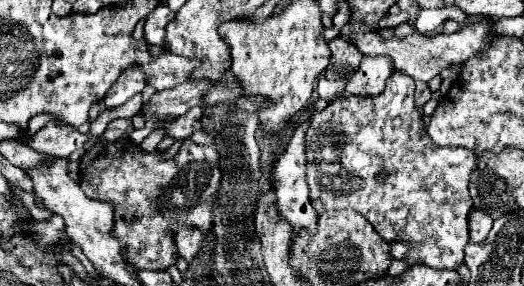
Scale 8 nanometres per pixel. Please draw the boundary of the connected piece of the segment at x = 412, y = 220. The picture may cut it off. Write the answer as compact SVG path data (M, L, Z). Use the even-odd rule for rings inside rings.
M395 71L385 85L385 91L381 95L375 97L367 97L367 99L359 99L355 95L351 97L343 97L343 99L335 99L331 101L323 111L315 111L309 121L307 121L307 133L305 133L305 147L307 147L307 185L311 189L311 203L315 207L317 213L329 211L329 209L353 209L357 213L361 213L373 227L375 231L389 243L393 241L407 241L411 245L409 253L407 253L407 261L411 265L415 263L425 263L429 267L443 267L443 269L455 269L457 265L463 263L463 249L469 243L469 227L467 227L467 215L473 209L471 197L469 197L469 175L475 169L475 155L473 151L467 151L463 147L437 147L435 143L431 143L431 137L425 133L423 129L423 115L421 111L415 107L415 99L413 99L413 91L415 91L415 81L409 75L403 75L403 71ZM321 177L345 177L345 195L331 191L329 187L325 187L321 183Z

